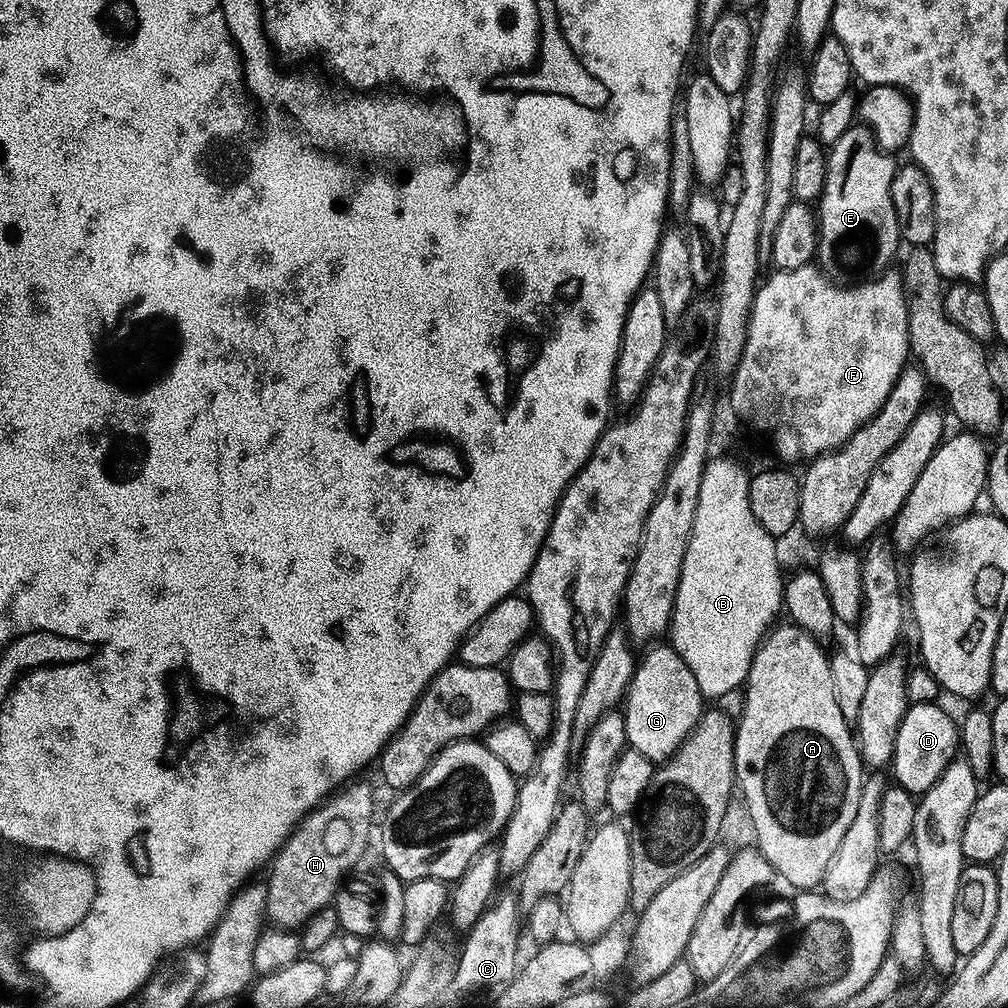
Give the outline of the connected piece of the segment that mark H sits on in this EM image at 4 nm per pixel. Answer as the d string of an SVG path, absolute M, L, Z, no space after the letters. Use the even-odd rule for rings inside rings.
M364 778L347 782L319 807L308 812L272 858L265 883L265 917L281 931L301 929L315 913L329 907L341 887L344 874L350 874L362 856L369 832L374 827L372 816L376 807L373 785L360 779Z

